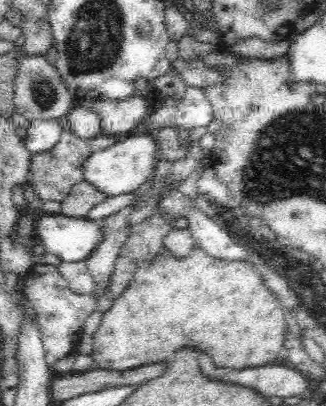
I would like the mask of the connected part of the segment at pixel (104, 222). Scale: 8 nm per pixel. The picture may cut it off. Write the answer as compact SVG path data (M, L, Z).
M126 205L120 211L98 221L101 239L95 245L95 249L89 253L89 257L84 259L95 282L91 294L95 298L95 311L101 313L101 317L113 307L117 299L111 295L110 283L117 256L130 233L127 230L127 223L129 215L133 212L134 207Z

